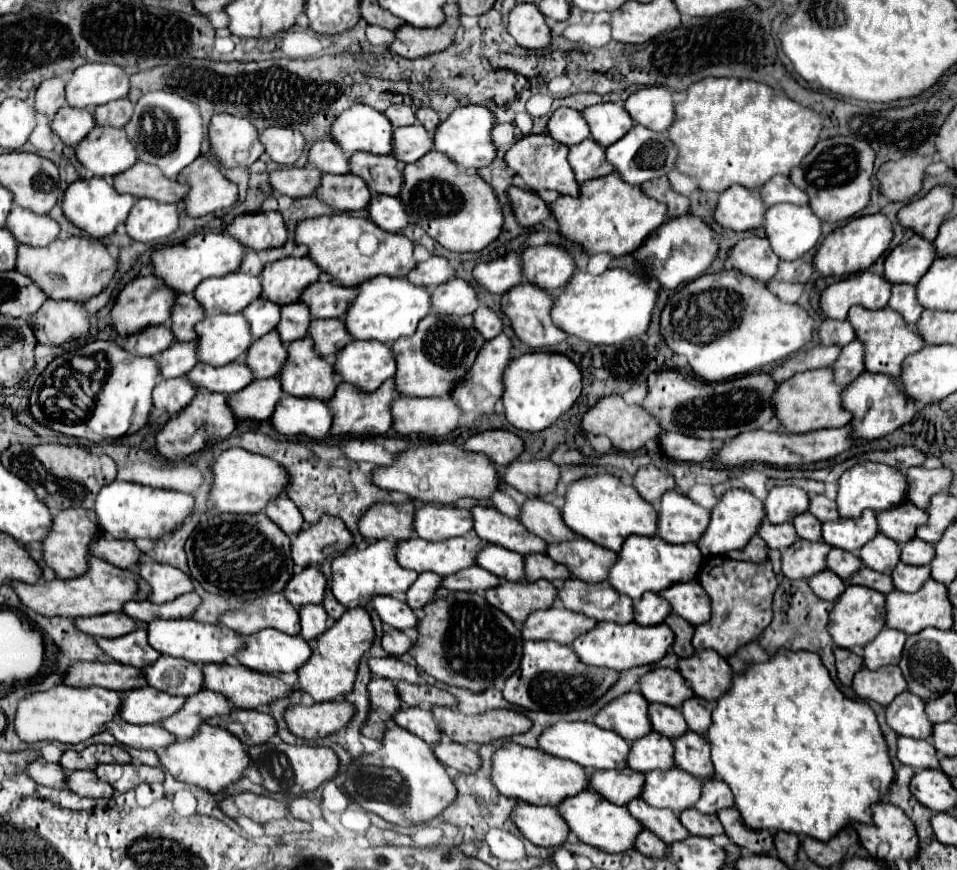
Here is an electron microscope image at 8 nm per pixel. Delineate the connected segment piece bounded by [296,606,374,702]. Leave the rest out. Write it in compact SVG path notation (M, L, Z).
M354 606L348 608L340 620L336 620L322 636L314 638L312 656L306 664L298 668L298 688L314 698L314 702L326 702L336 700L338 696L344 696L352 690L354 676L358 670L360 656L372 646L372 622L364 608Z

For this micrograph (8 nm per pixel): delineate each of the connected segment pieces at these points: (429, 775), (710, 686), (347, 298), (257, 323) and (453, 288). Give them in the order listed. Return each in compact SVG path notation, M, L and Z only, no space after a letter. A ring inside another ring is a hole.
M392 724L384 730L380 744L378 752L362 754L350 760L346 780L342 784L344 792L366 812L374 812L398 826L412 826L432 820L456 798L452 778L424 740Z
M696 650L690 658L680 658L678 672L690 684L692 692L704 700L716 700L730 688L732 668L726 658L714 650Z
M314 282L304 290L300 300L308 304L312 318L344 318L356 290L358 288L346 288L336 282Z
M264 298L254 300L242 312L244 312L244 316L250 322L250 330L252 330L254 338L260 338L260 336L268 334L280 322L280 304L264 300Z
M452 278L446 284L440 284L432 290L432 306L434 312L438 314L472 314L480 306L478 294L474 288L462 280L462 278Z

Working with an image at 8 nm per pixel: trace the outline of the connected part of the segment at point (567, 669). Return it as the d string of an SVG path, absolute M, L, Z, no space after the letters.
M526 640L520 668L506 680L502 694L504 694L504 700L516 706L522 706L526 710L568 712L568 710L590 706L616 680L618 680L618 674L614 670L582 664L580 658L568 646L562 646L552 640L546 640L546 642Z

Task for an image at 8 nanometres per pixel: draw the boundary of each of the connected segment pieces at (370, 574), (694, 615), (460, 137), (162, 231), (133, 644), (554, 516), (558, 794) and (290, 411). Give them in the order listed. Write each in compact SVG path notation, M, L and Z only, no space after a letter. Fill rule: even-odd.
M374 540L368 542L364 550L350 550L346 554L340 554L332 560L332 594L334 598L348 606L354 604L360 596L372 598L376 594L404 594L416 580L416 572L404 570L396 562L394 542L390 540Z
M696 580L674 584L666 590L662 590L660 596L670 602L674 614L682 616L684 620L688 620L694 626L698 626L710 618L710 598Z
M468 104L462 108L456 108L436 130L434 134L434 148L438 152L448 154L456 164L462 168L482 168L490 166L496 158L496 146L492 142L492 128L496 124L496 116L490 108Z
M150 198L136 200L128 220L126 230L128 236L138 242L164 242L168 240L180 226L178 206L176 204L160 204Z
M138 626L136 630L120 636L120 638L96 638L96 644L104 654L108 654L112 660L128 666L144 666L152 664L160 652L156 652L148 644L148 634L144 626Z
M528 498L520 508L520 522L528 532L534 532L544 542L566 542L574 538L574 532L566 528L562 514L552 504L540 498Z
M506 742L492 754L492 784L498 788L500 794L528 802L528 804L548 804L556 806L564 798L574 796L588 788L588 774L582 766L570 760L554 758L538 748L526 748L514 742Z
M282 396L272 422L274 428L284 436L306 436L310 440L322 440L332 428L332 410L326 400L320 398L298 398Z

